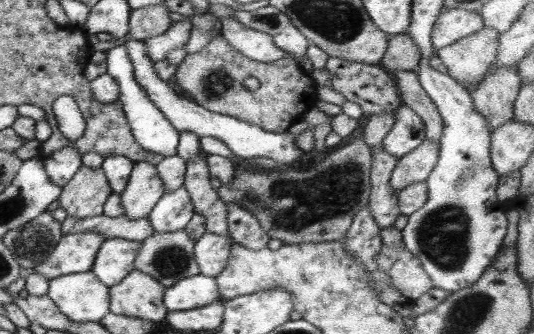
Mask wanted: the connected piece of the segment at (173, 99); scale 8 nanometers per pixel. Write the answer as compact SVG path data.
M130 38L124 42L124 47L126 47L128 59L130 59L132 67L134 67L134 79L136 79L136 83L138 83L140 89L148 95L148 99L150 99L151 103L156 105L163 115L166 116L166 119L174 126L176 131L189 131L199 137L217 137L227 145L228 149L230 149L238 159L269 158L276 161L280 168L290 167L294 162L298 164L302 155L306 153L296 148L296 135L289 133L289 131L270 133L247 121L210 111L202 107L202 105L198 105L196 102L183 99L178 96L167 83L158 77L154 69L155 63L148 59L142 41Z

